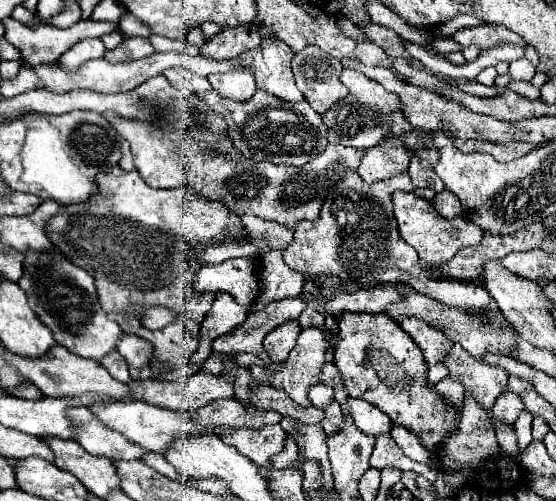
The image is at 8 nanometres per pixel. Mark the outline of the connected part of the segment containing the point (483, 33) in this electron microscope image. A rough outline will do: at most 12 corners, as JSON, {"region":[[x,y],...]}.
{"region":[[484,24],[454,34],[462,46],[488,48],[500,42],[526,46],[516,32]]}

